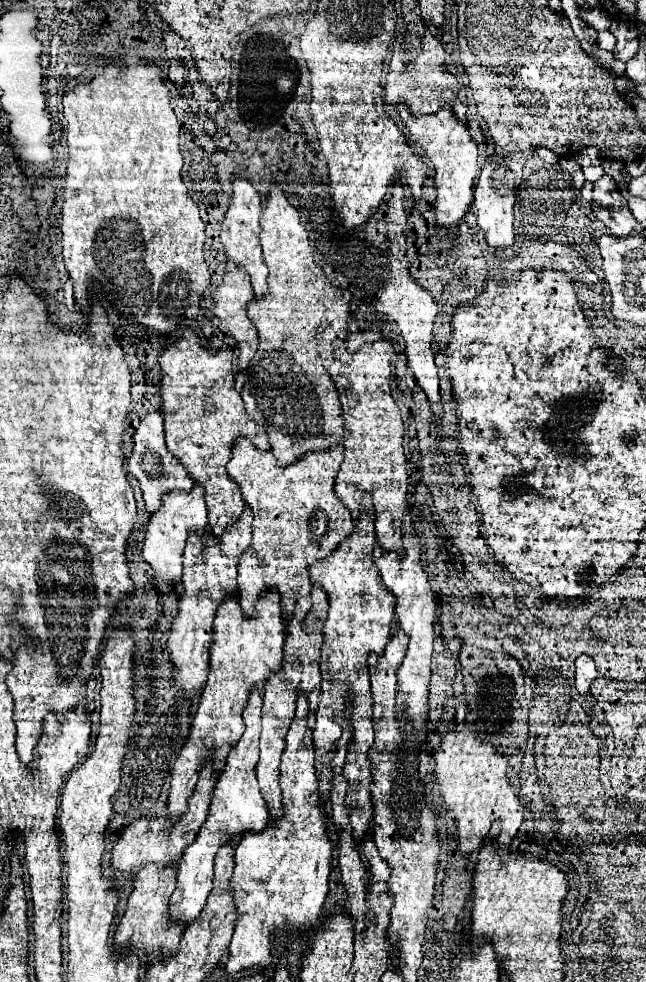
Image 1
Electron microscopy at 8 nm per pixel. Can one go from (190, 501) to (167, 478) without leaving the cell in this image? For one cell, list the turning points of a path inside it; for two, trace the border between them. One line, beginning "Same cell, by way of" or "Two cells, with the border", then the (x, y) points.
Two cells, with the border (151, 515), (154, 512), (156, 512), (156, 510), (158, 510), (160, 506), (162, 506), (163, 495), (171, 491), (192, 491), (193, 485), (195, 483)

